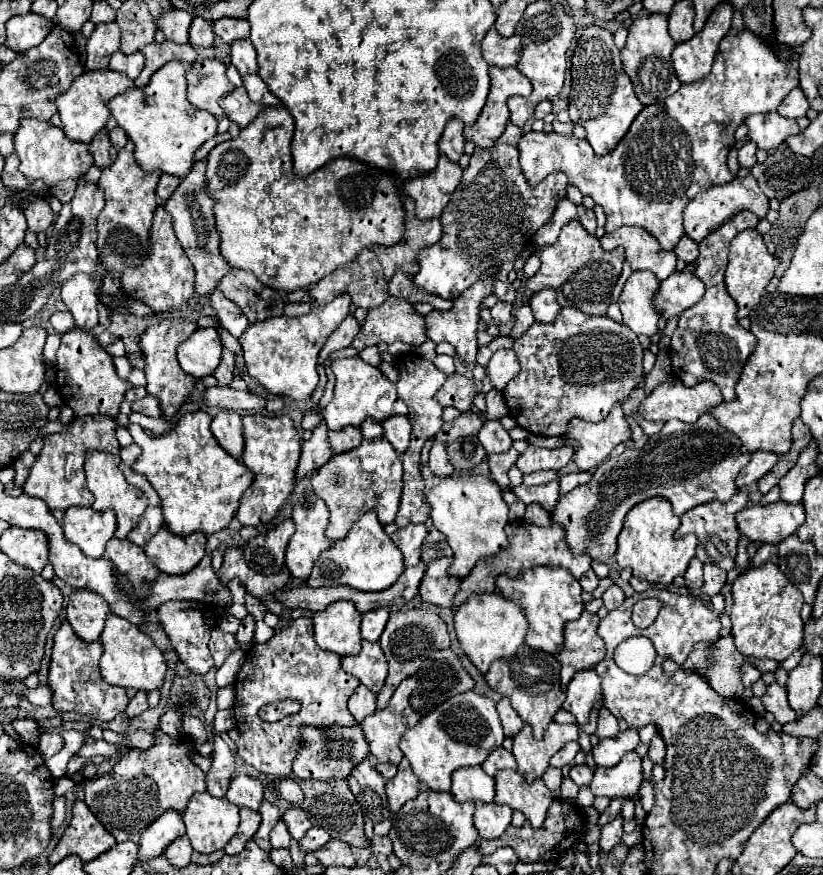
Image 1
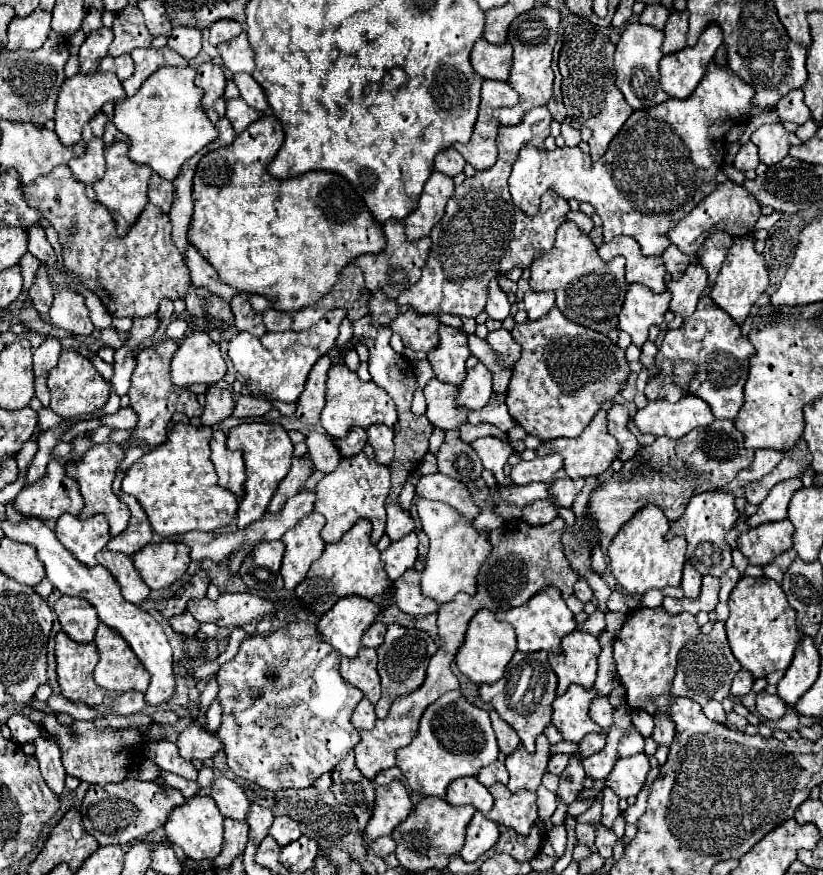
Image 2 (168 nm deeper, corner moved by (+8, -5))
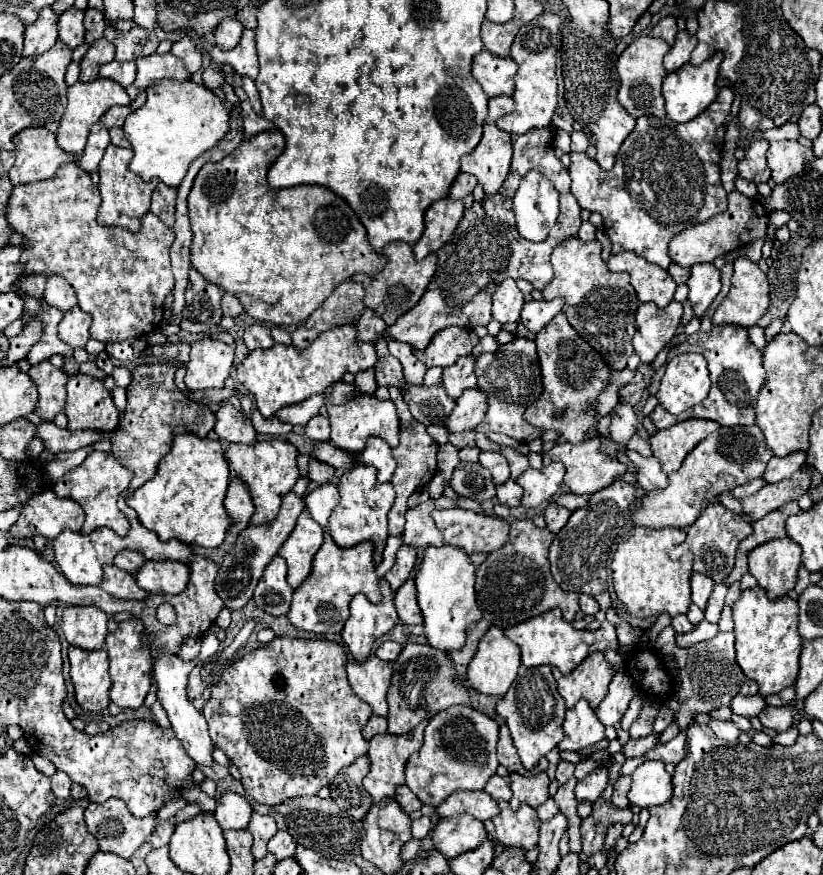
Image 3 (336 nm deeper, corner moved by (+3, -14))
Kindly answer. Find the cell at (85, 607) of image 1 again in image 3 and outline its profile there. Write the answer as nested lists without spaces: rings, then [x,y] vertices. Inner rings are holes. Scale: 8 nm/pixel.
[[[66,606],[60,628],[72,646],[82,650],[100,650],[108,634],[106,620],[108,616],[96,606]]]

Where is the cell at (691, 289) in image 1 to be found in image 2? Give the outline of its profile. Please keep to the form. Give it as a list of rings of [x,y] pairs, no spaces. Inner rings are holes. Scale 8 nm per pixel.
[[[689,265],[681,279],[667,283],[667,289],[673,293],[671,311],[675,315],[693,315],[695,305],[707,287],[707,271],[701,265]]]

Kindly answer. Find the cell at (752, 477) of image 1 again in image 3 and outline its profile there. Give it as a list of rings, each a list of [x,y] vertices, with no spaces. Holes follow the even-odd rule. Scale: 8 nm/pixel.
[[[792,452],[788,456],[784,456],[784,458],[772,456],[762,478],[766,480],[766,484],[780,482],[784,478],[790,478],[804,462],[806,462],[806,452]]]

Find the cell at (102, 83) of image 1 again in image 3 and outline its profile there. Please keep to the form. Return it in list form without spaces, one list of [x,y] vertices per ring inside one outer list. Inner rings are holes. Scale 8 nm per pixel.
[[[96,78],[92,82],[76,82],[74,86],[68,88],[68,106],[66,106],[66,112],[58,124],[58,134],[56,134],[56,140],[60,144],[60,148],[76,158],[82,156],[82,150],[86,146],[86,140],[88,140],[88,134],[90,134],[90,126],[94,126],[94,122],[98,122],[106,110],[110,106],[128,106],[132,100],[128,98],[126,90],[114,82],[114,80],[106,80],[106,78]]]

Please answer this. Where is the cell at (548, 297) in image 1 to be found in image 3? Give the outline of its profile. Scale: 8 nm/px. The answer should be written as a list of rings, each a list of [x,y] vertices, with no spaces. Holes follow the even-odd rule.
[[[554,298],[550,302],[542,300],[530,300],[524,304],[522,314],[520,314],[520,322],[530,330],[530,332],[540,332],[558,312],[562,310],[562,298]]]

